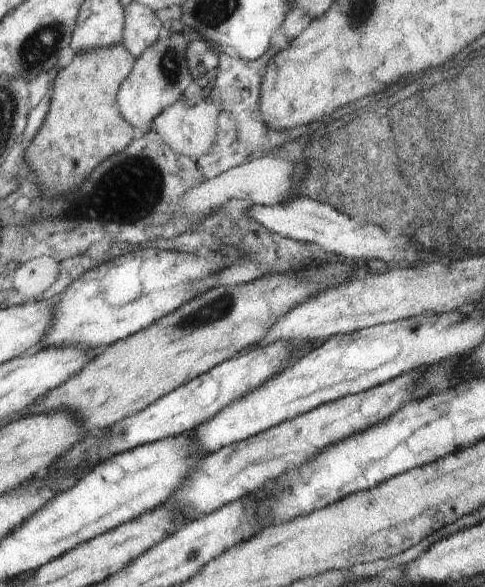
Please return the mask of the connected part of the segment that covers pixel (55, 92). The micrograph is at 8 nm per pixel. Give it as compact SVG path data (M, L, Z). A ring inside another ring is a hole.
M119 42L108 48L95 48L77 52L72 62L61 68L50 90L52 95L41 129L26 147L26 162L36 175L39 191L47 197L61 197L71 193L85 181L85 177L109 156L123 151L134 140L134 127L118 111L116 95L123 80L133 71L136 58Z

